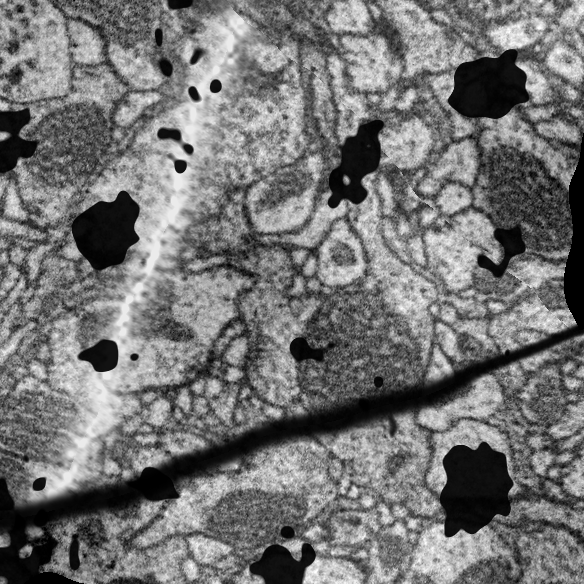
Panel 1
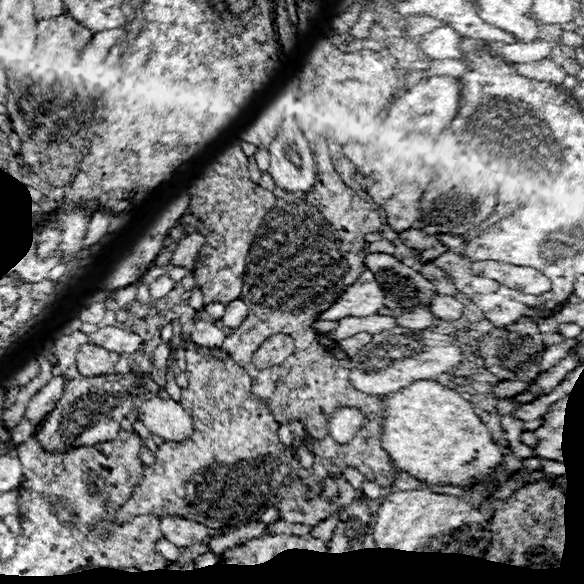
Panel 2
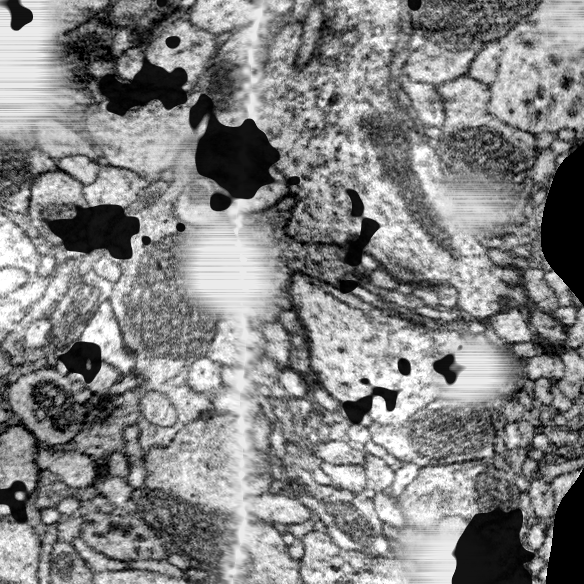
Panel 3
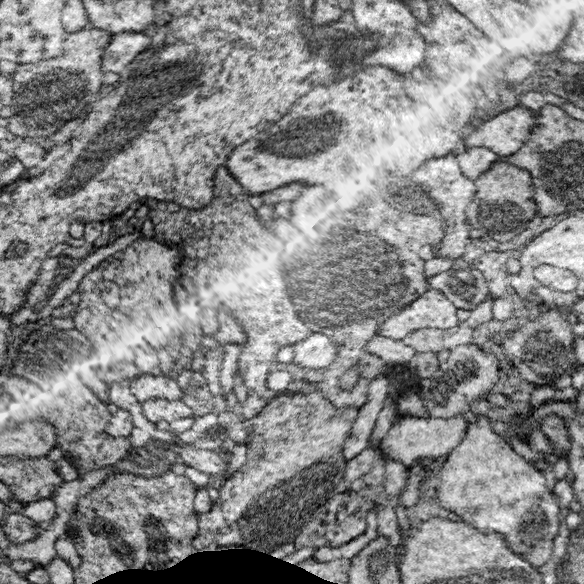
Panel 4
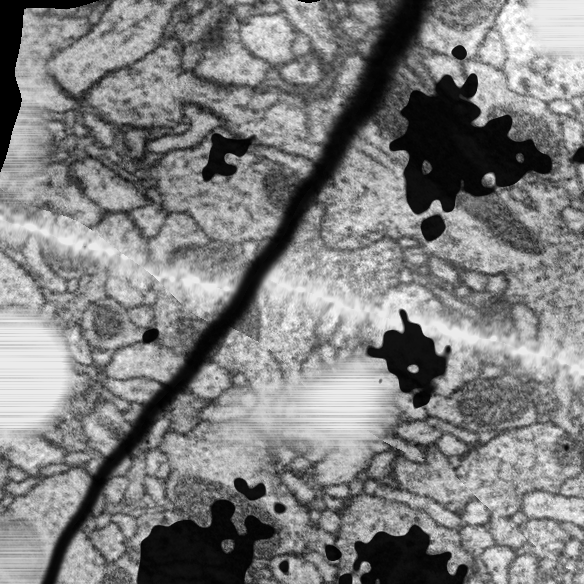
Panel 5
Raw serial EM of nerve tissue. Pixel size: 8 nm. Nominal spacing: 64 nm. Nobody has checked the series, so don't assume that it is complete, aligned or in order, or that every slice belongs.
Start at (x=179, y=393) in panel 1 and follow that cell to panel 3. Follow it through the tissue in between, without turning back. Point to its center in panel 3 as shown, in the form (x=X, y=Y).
(x=323, y=398)

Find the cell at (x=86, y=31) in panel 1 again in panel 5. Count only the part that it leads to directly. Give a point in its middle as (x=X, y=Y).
(x=492, y=52)

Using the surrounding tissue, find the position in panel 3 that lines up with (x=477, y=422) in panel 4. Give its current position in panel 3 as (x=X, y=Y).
(x=20, y=439)

